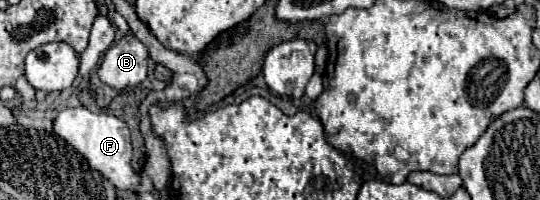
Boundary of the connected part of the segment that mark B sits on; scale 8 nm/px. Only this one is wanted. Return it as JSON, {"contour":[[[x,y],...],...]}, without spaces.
{"contour":[[[123,36],[103,56],[99,78],[111,88],[123,90],[141,84],[147,78],[149,52],[135,36]]]}

